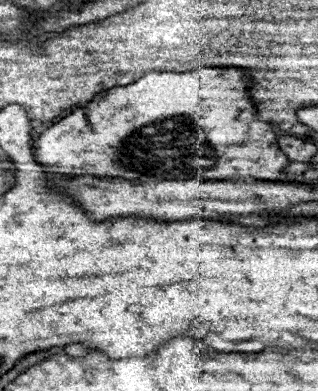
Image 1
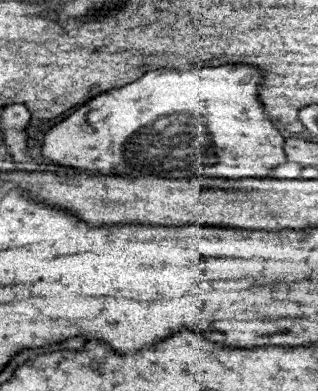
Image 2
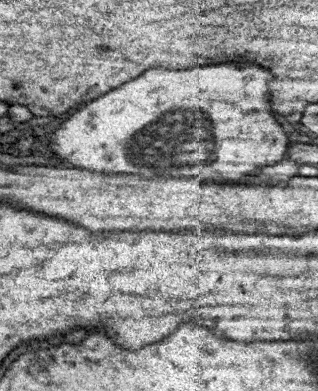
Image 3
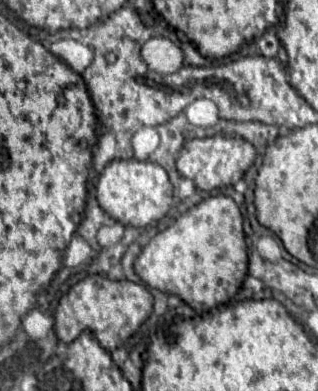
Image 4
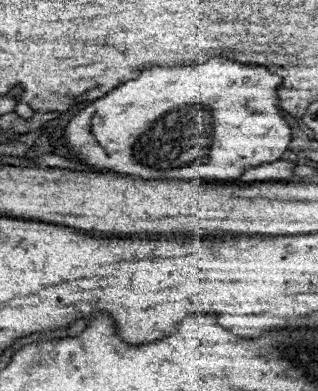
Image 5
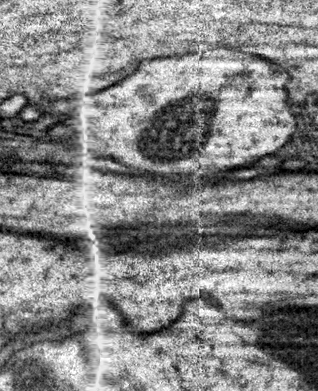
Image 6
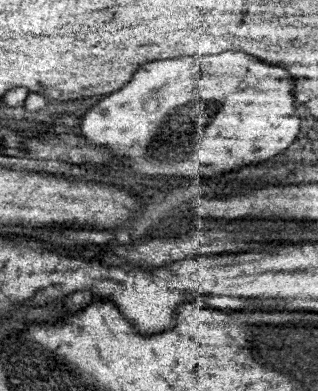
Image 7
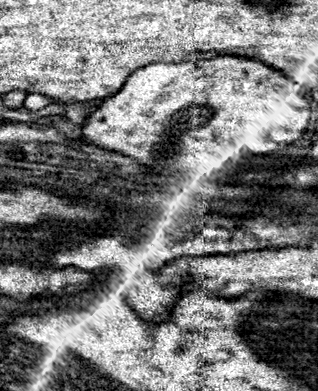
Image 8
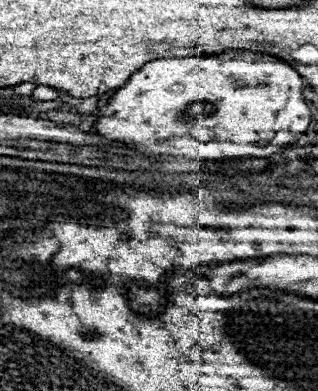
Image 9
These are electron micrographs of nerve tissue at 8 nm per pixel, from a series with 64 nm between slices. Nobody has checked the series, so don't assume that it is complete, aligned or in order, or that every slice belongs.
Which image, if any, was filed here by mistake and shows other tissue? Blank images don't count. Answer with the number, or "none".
4

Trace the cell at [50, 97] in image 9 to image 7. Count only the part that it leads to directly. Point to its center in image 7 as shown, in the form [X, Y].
[35, 103]

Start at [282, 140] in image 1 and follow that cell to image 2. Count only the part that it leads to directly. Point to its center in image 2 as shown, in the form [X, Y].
[309, 155]

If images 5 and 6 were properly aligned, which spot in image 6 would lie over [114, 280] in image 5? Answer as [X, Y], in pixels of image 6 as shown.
[113, 273]

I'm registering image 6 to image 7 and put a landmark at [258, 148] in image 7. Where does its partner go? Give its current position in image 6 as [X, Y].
[258, 141]

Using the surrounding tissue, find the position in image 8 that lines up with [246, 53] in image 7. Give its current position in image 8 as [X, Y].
[241, 58]

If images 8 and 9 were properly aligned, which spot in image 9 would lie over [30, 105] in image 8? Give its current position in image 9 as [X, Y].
[35, 100]

